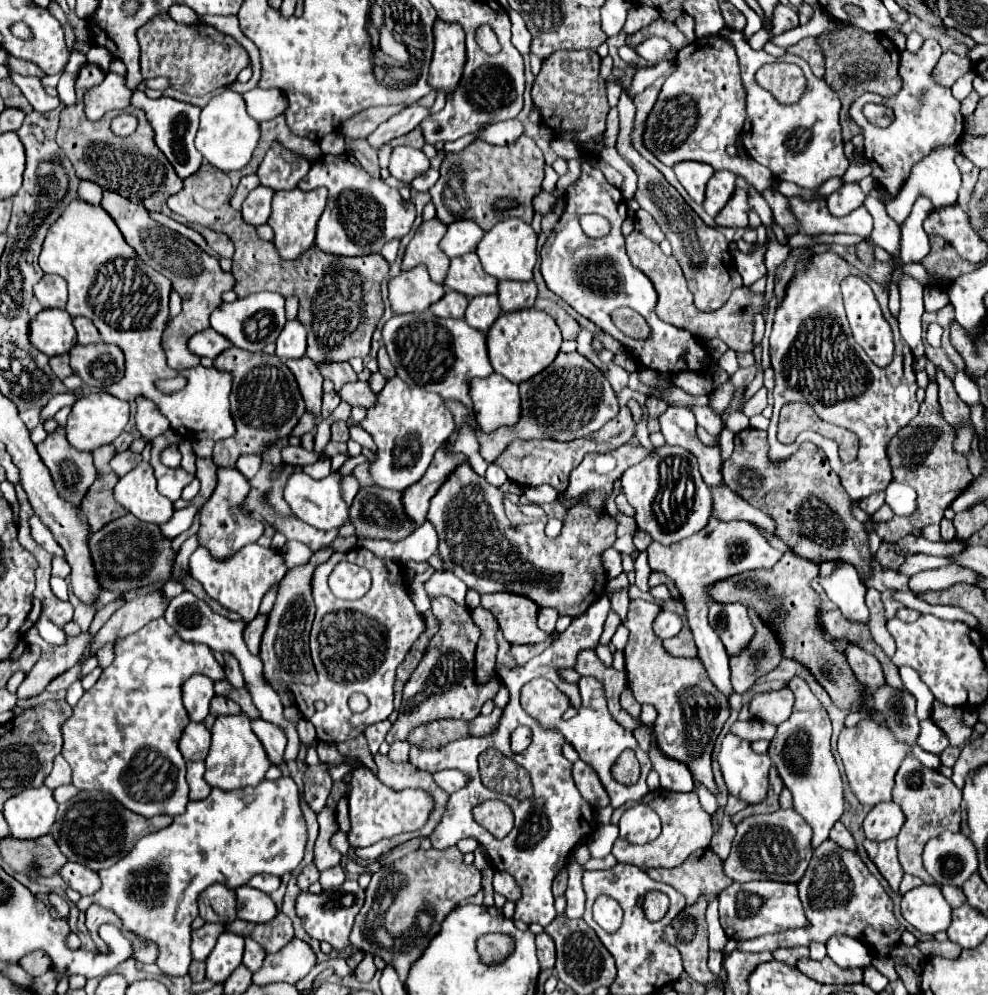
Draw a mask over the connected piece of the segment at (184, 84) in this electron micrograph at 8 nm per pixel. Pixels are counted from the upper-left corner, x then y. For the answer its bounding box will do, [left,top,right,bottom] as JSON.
[138,13,250,97]

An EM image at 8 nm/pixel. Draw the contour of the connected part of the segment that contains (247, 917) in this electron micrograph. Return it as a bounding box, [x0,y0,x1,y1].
[238,887,278,923]

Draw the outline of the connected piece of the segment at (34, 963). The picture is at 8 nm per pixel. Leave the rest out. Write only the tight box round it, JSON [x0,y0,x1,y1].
[20,951,50,977]

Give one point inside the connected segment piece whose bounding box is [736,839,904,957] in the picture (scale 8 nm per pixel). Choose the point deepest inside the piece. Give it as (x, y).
(840, 896)

